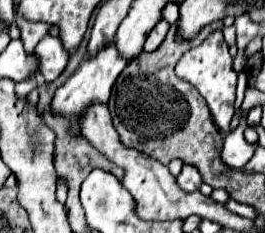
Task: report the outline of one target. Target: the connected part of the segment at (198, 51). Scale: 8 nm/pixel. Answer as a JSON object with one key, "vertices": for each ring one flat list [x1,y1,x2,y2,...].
{"vertices":[[222,29,210,33,200,45,186,51,176,65,176,75,198,89,198,93,206,99,218,129,228,131,234,115,234,101,236,101,236,73,232,71,232,59,230,59,229,47,224,41]]}

